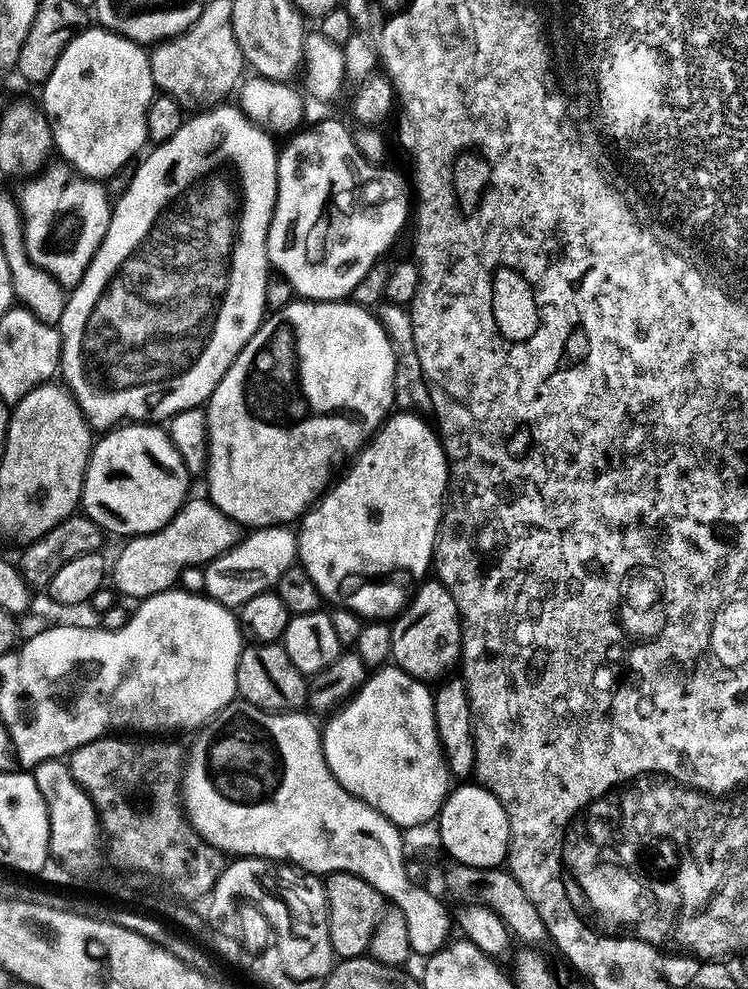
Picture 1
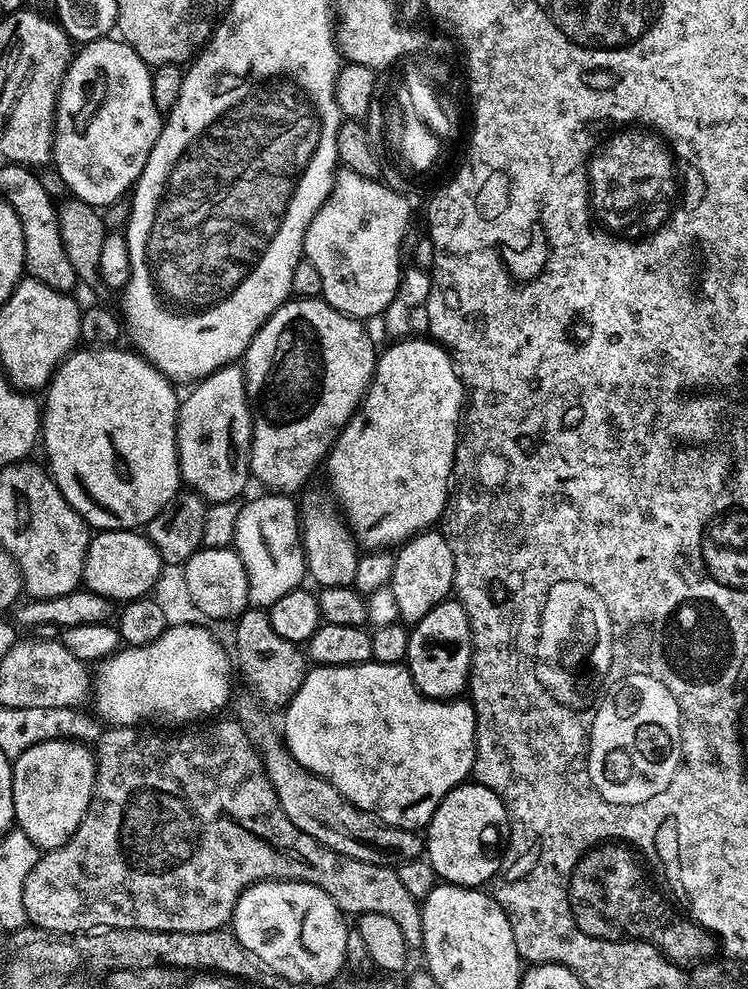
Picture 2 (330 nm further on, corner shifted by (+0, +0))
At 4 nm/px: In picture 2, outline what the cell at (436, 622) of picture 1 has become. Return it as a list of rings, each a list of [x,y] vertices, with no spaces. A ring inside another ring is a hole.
[[[425,530],[417,532],[411,540],[405,540],[399,545],[395,553],[396,561],[394,562],[394,574],[390,585],[392,600],[396,603],[396,612],[405,625],[411,626],[426,618],[434,606],[438,606],[443,600],[449,599],[453,591],[452,583],[454,582],[454,554],[450,554],[450,546],[446,542],[444,533],[439,530]]]

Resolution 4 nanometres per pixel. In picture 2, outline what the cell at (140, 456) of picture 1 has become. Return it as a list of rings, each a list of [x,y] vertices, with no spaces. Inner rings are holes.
[[[84,346],[79,350],[68,353],[63,361],[56,367],[51,380],[46,385],[46,391],[42,396],[42,448],[48,455],[46,471],[52,477],[52,481],[58,486],[62,498],[70,502],[70,506],[93,529],[107,530],[110,528],[127,528],[129,530],[143,529],[154,517],[175,501],[182,488],[180,478],[180,459],[176,449],[176,420],[180,417],[181,397],[176,397],[173,381],[163,376],[159,370],[148,363],[143,356],[135,351],[127,352],[124,346],[101,348],[99,346]]]

